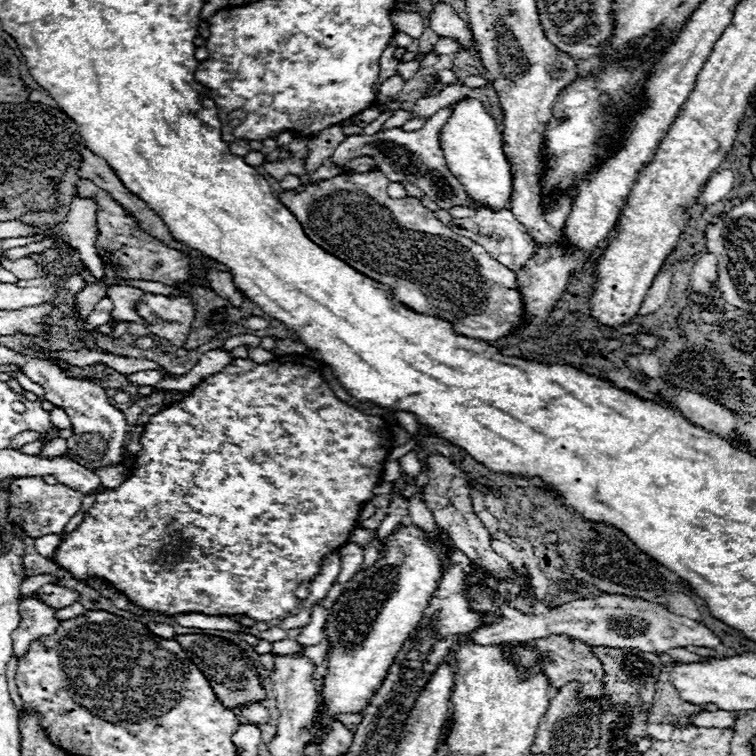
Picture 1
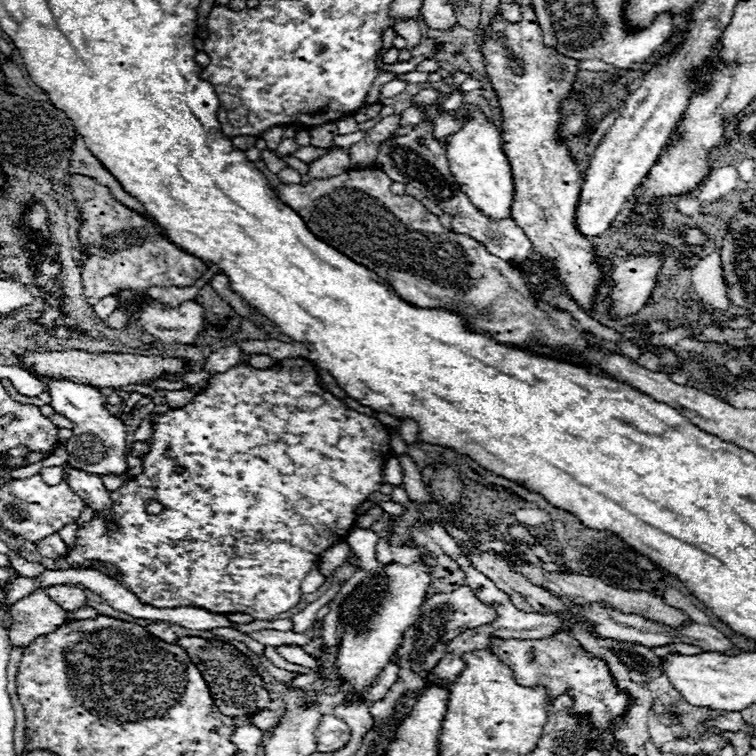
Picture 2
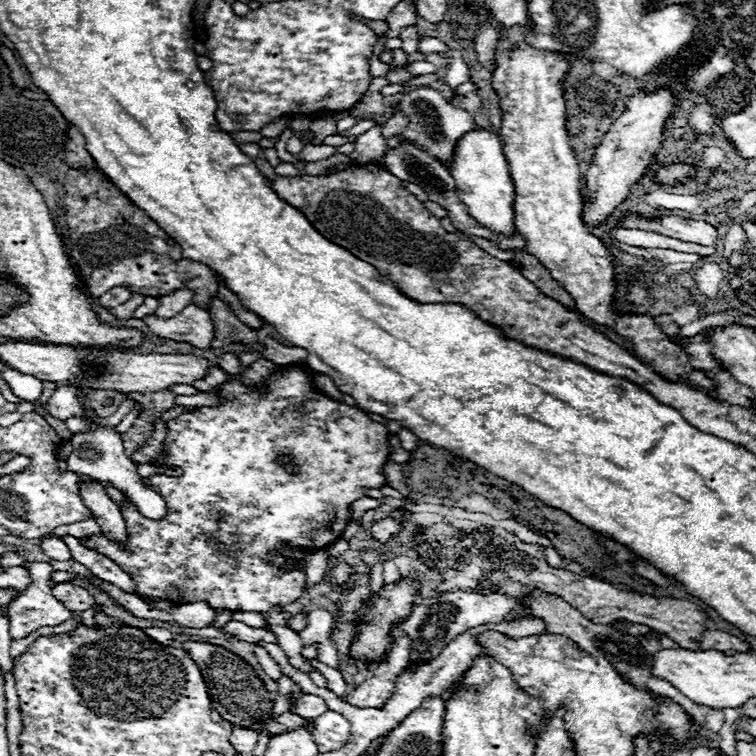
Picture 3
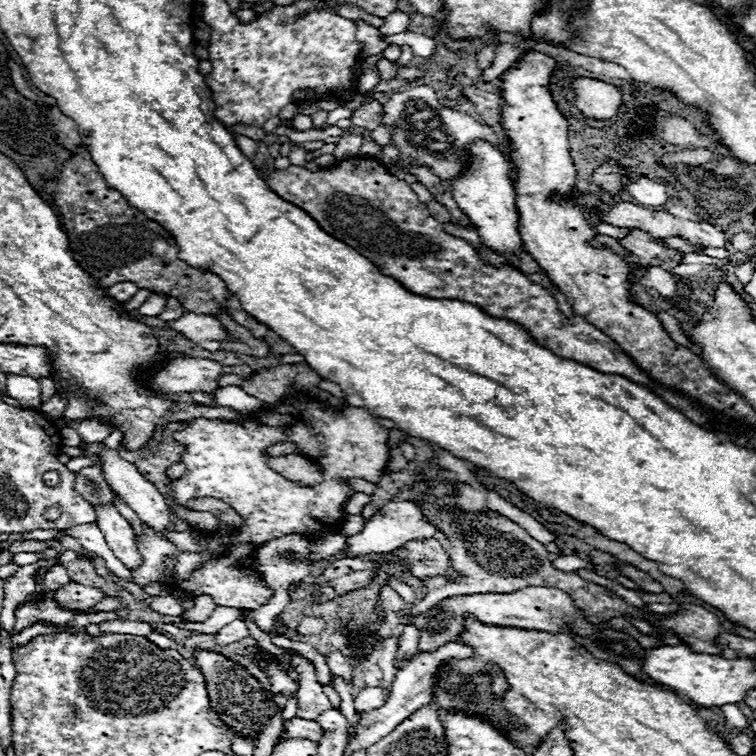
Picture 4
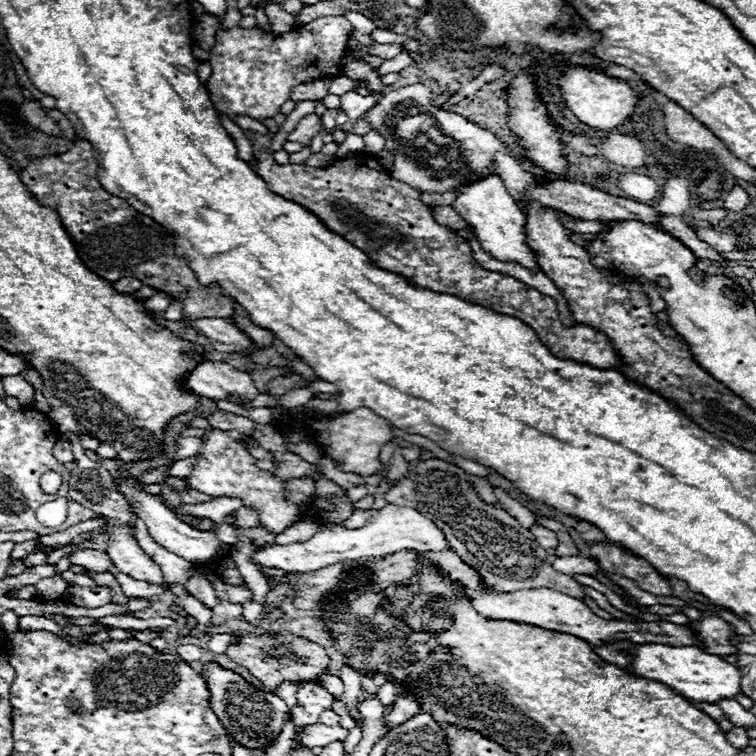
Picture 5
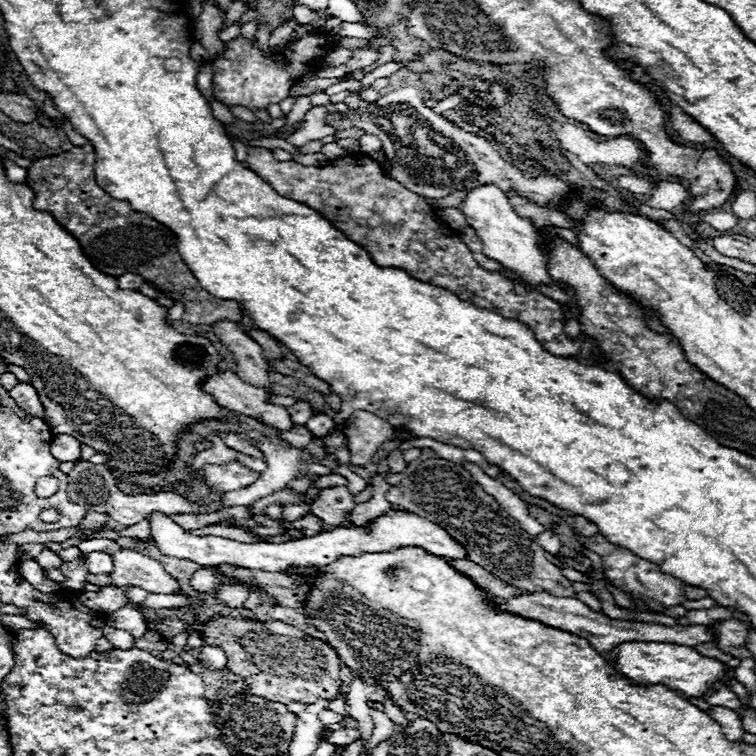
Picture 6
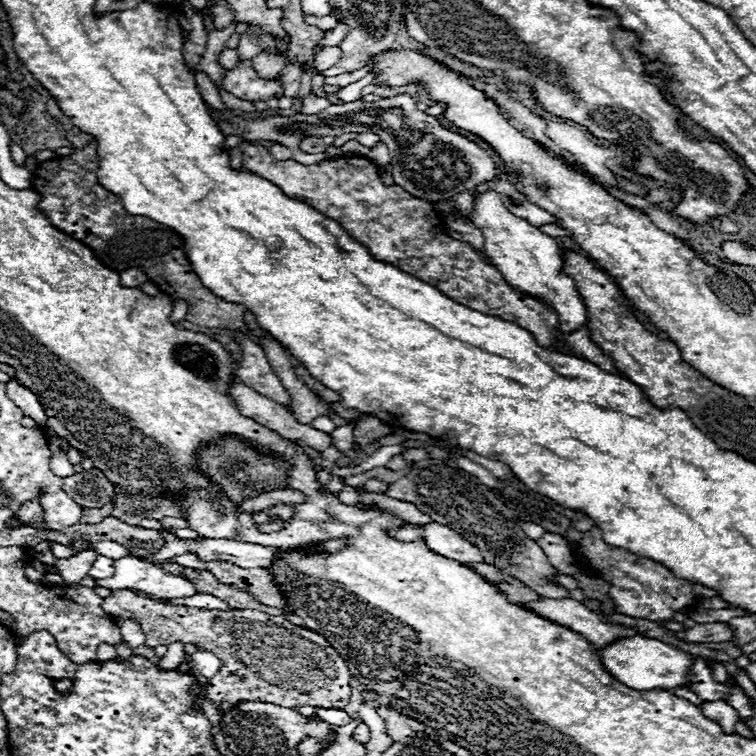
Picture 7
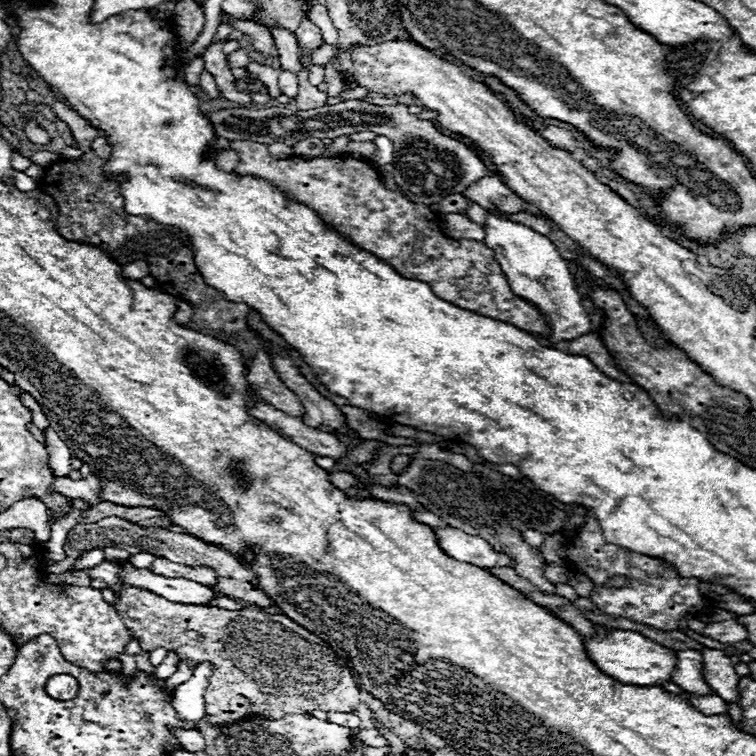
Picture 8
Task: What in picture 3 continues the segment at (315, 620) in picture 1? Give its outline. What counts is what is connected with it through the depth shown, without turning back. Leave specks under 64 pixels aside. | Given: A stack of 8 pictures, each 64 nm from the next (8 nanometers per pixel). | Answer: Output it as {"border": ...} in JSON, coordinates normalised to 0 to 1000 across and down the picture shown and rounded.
{"border":[[[302,823],[296,828],[296,836],[307,839],[312,847],[328,847],[328,849],[341,849],[341,847],[352,847],[352,849],[365,849],[365,841],[360,836],[352,836],[352,833],[339,833],[333,828],[325,828],[320,823]]]}

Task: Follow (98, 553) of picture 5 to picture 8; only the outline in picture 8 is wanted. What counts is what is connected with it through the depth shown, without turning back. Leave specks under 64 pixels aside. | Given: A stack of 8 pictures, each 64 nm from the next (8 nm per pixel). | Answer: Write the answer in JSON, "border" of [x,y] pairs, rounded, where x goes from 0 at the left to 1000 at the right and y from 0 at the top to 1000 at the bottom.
{"border":[[[135,741],[130,749],[124,749],[124,751],[119,754],[119,765],[132,765],[132,767],[143,770],[143,778],[146,778],[151,786],[156,786],[156,783],[161,783],[161,780],[167,778],[164,772],[159,772],[156,757],[159,757],[159,751],[156,751],[153,743],[148,743],[148,741]]]}

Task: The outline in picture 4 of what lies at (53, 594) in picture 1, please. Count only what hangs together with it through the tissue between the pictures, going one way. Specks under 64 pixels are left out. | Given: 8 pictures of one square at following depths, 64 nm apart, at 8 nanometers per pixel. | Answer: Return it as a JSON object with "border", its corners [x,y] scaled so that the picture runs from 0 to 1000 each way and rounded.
{"border":[[[93,770],[93,772],[82,775],[71,788],[74,796],[79,796],[87,804],[95,804],[95,807],[124,804],[135,791],[138,791],[138,783],[132,778],[108,775],[108,772],[101,772],[101,770]]]}

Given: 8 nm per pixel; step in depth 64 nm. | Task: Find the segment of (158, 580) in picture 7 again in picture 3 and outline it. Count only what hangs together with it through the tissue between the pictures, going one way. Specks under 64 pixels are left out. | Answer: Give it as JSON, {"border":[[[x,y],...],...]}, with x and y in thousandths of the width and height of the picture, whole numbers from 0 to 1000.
{"border":[[[132,640],[122,643],[122,646],[106,643],[106,653],[108,653],[111,664],[116,664],[116,672],[122,675],[135,706],[143,709],[143,714],[148,714],[148,717],[164,720],[169,714],[167,690],[159,680],[159,672],[143,659],[140,648]]]}

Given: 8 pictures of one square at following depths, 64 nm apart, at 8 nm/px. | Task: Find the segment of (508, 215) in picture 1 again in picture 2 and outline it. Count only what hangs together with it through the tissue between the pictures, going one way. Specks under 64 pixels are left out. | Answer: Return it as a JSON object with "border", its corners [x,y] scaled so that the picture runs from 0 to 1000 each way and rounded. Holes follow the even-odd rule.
{"border":[[[601,119],[590,132],[587,132],[587,138],[585,138],[585,143],[593,148],[593,146],[608,146],[608,140],[611,140],[611,122],[608,119]],[[569,164],[553,167],[540,180],[513,183],[511,190],[500,201],[497,217],[521,241],[545,243],[548,249],[558,251],[566,265],[571,265],[574,270],[579,270],[585,275],[585,280],[595,283],[598,286],[598,307],[603,307],[603,310],[619,310],[619,312],[630,315],[635,323],[643,325],[643,331],[648,336],[656,336],[659,341],[667,341],[669,347],[677,347],[677,349],[688,349],[690,344],[696,344],[701,339],[704,320],[696,315],[696,310],[683,299],[683,294],[677,288],[669,288],[669,291],[661,291],[661,294],[651,294],[643,286],[638,286],[619,267],[619,262],[608,251],[606,241],[595,230],[593,212],[590,212],[590,198],[571,183],[571,167]]]}

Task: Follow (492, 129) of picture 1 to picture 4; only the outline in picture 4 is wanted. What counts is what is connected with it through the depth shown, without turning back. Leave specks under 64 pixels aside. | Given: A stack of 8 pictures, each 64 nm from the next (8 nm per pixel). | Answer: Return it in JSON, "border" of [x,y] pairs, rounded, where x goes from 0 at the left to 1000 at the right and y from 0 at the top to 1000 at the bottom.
{"border":[[[640,188],[624,193],[624,206],[627,212],[622,222],[611,230],[611,235],[603,238],[603,243],[598,243],[601,267],[606,270],[611,283],[616,283],[627,294],[630,307],[635,310],[640,325],[651,328],[659,336],[667,333],[685,336],[693,331],[693,320],[685,307],[688,283],[683,275],[683,254],[672,235],[672,214],[667,212],[664,201],[656,193]]]}

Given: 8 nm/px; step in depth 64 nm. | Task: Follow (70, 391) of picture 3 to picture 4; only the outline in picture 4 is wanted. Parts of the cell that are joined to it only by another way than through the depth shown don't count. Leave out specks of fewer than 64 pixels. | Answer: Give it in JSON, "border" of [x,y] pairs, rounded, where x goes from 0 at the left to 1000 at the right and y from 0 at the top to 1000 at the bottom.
{"border":[[[71,524],[69,529],[53,537],[53,545],[58,545],[63,553],[77,553],[85,545],[85,529],[79,529],[79,524]]]}

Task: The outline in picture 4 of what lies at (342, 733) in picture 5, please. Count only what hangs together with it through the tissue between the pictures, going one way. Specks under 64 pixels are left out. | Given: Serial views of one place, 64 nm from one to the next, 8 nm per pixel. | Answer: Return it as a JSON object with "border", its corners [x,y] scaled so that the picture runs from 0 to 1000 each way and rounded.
{"border":[[[389,950],[381,958],[381,971],[384,971],[384,976],[410,976],[413,981],[421,984],[421,979],[426,979],[426,974],[429,974],[429,966],[423,963],[421,955]]]}

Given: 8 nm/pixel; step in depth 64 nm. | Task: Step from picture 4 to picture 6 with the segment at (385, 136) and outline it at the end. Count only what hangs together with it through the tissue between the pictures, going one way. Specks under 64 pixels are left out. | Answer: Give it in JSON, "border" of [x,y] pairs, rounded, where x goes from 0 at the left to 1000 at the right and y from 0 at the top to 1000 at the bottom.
{"border":[[[479,177],[479,180],[474,183],[474,188],[476,188],[476,193],[479,193],[481,201],[492,201],[492,198],[503,198],[503,196],[505,196],[503,183],[495,180],[495,177]]]}

